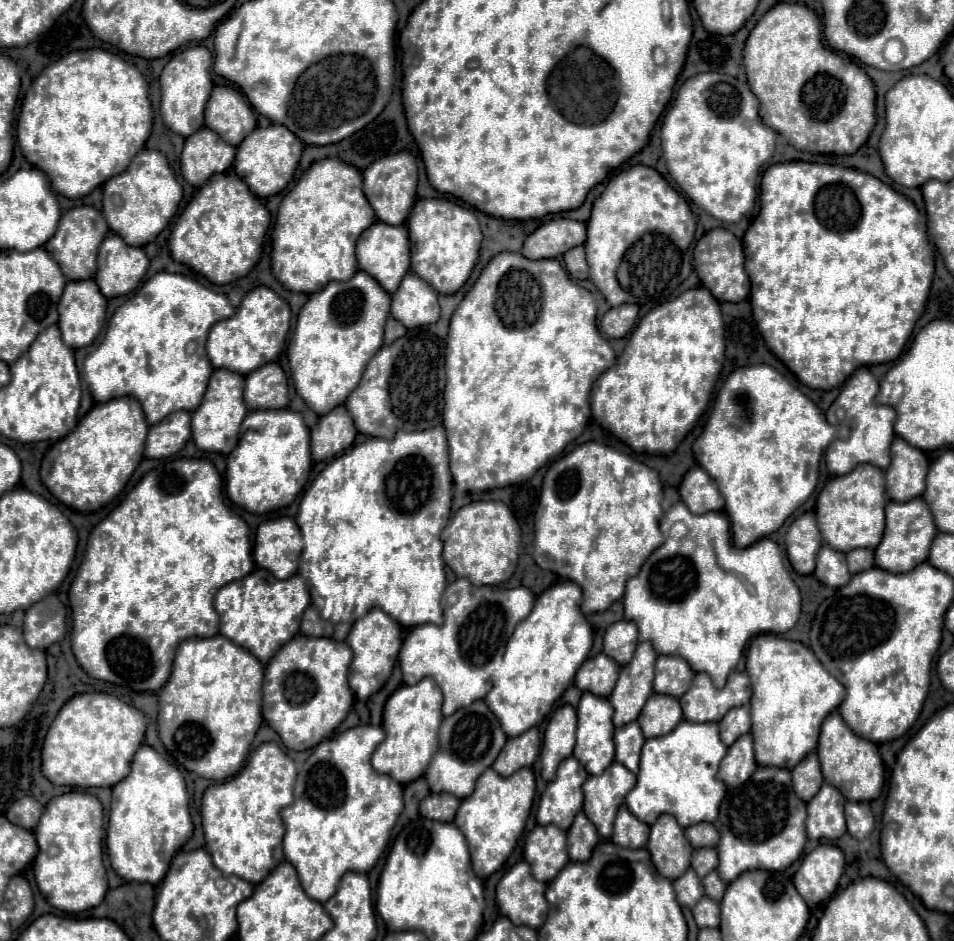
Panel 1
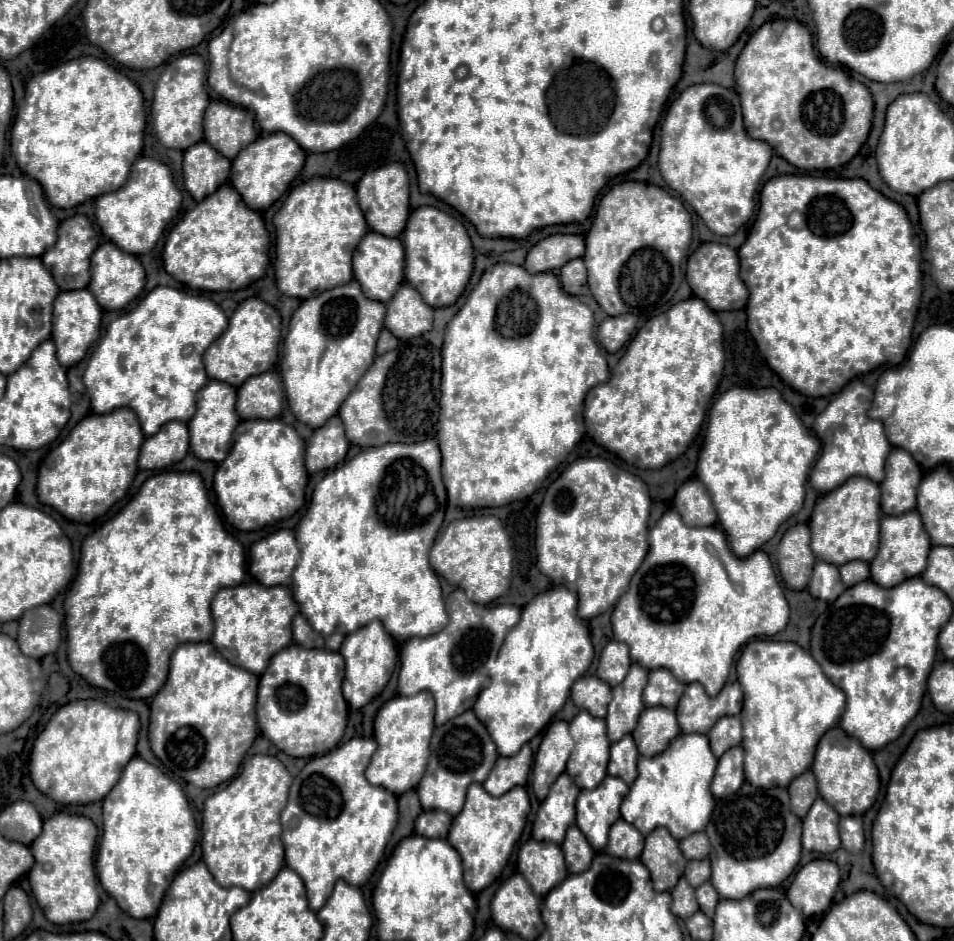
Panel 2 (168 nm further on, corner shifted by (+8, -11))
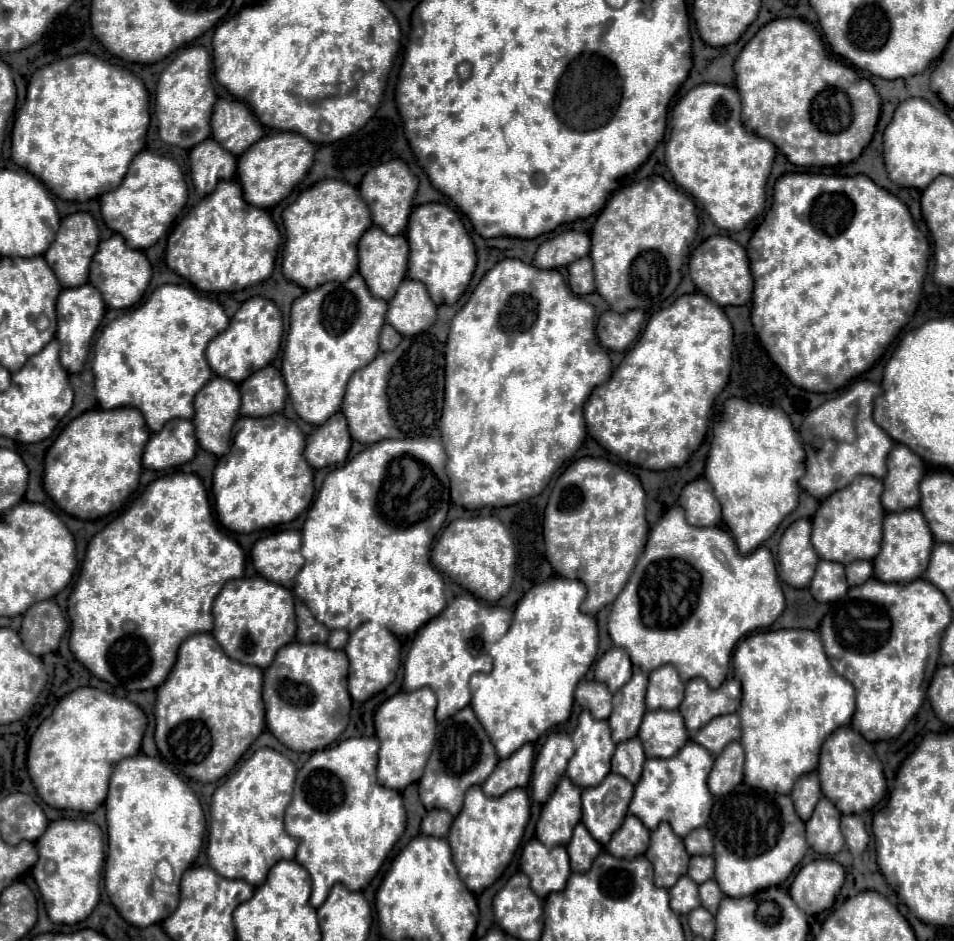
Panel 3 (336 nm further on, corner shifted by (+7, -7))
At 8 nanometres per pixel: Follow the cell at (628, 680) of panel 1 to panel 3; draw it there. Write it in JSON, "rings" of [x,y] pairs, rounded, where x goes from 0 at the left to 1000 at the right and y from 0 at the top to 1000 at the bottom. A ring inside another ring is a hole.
{"rings":[[[664,711],[664,719],[643,739],[643,758],[638,762],[638,773],[643,787],[651,790],[668,781],[670,768],[676,758],[676,732],[678,715]]]}

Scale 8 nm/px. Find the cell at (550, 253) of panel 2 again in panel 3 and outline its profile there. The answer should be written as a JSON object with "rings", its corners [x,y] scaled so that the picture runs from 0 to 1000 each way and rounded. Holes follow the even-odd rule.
{"rings":[[[592,245],[592,248],[586,248],[584,252],[565,260],[559,282],[563,286],[594,284],[603,275],[617,271],[617,265],[619,265],[617,250],[605,248],[605,245]]]}

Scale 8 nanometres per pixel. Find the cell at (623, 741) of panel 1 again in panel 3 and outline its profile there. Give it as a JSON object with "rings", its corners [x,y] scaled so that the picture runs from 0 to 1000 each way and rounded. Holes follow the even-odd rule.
{"rings":[[[664,783],[647,792],[647,798],[640,807],[640,819],[657,826],[661,832],[668,832],[674,819],[674,809],[676,809],[674,792],[670,790],[668,783]]]}

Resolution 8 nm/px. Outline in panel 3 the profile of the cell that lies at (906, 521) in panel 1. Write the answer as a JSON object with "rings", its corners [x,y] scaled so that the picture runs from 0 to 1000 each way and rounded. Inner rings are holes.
{"rings":[[[963,541],[930,545],[930,549],[926,554],[923,586],[915,594],[917,615],[921,615],[926,620],[955,620],[955,615],[965,615],[968,607],[972,605],[972,598],[974,598],[976,581],[978,581],[978,569]]]}

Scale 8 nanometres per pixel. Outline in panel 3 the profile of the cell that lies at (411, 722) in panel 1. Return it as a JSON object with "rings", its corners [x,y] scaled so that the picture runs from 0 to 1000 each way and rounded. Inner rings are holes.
{"rings":[[[450,730],[437,734],[418,734],[408,741],[393,758],[393,781],[399,790],[395,811],[395,832],[414,841],[422,841],[427,834],[437,832],[443,824],[445,811],[456,790],[456,751],[458,743]]]}

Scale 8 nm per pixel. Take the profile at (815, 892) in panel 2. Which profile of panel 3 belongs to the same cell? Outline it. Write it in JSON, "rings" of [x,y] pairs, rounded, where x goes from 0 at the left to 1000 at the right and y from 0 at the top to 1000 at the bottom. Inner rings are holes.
{"rings":[[[856,913],[840,921],[829,938],[829,953],[848,972],[863,970],[873,964],[875,953],[886,936],[886,923],[871,913]]]}

